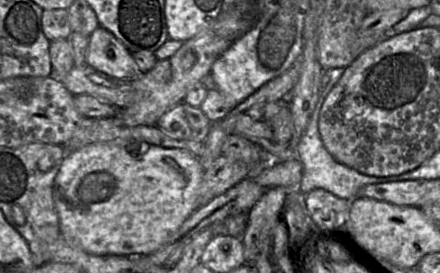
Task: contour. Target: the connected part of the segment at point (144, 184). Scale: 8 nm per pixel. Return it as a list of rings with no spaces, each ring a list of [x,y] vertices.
[[[113,140],[110,142],[94,143],[82,148],[66,152],[60,169],[53,183],[53,200],[59,217],[61,237],[70,245],[88,254],[105,255],[142,255],[149,256],[163,247],[169,238],[180,228],[185,220],[198,208],[198,191],[205,168],[197,157],[188,151],[176,148],[163,148],[153,145],[138,145],[133,150],[135,142]]]

